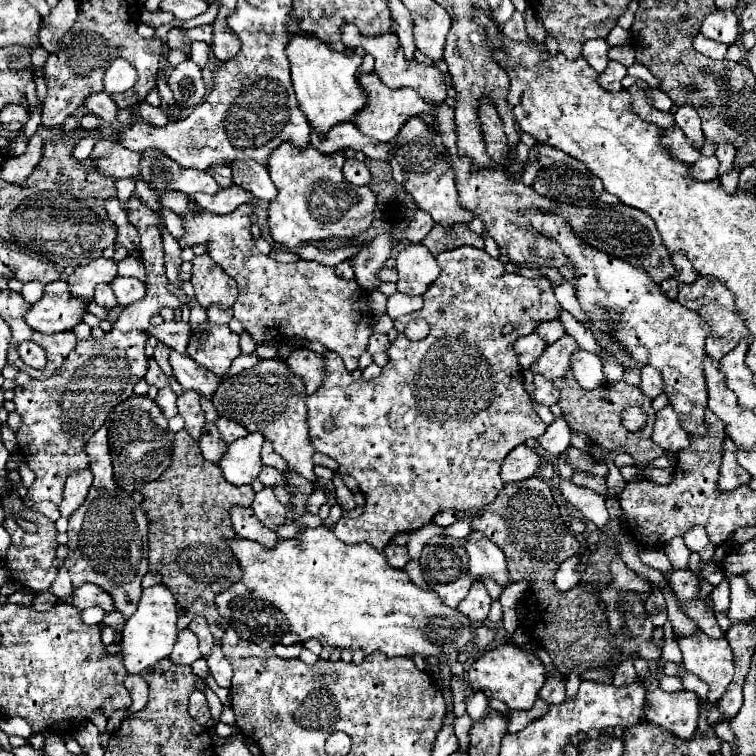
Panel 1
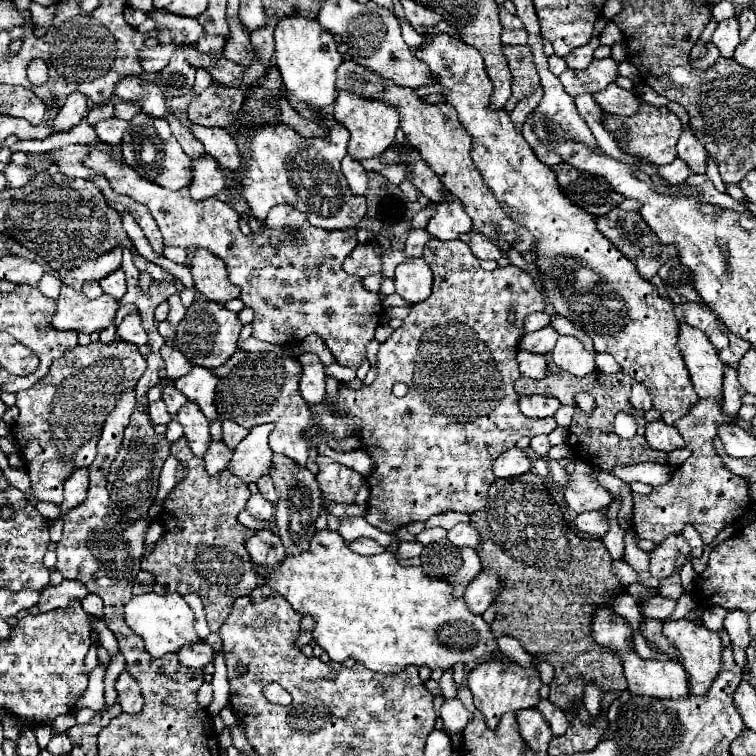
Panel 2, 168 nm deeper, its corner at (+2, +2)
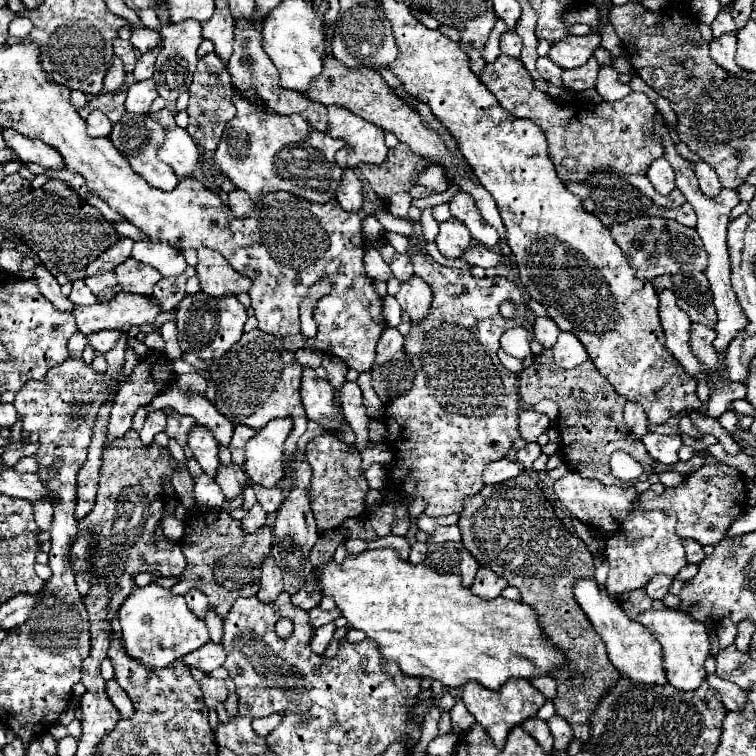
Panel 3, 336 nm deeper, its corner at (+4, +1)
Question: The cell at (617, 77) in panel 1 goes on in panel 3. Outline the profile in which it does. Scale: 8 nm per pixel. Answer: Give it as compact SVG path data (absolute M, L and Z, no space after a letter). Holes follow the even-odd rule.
M590 58L584 66L580 68L572 68L572 70L564 70L562 72L562 86L574 92L582 92L588 88L596 86L596 74L598 74L600 64L596 62L596 58Z

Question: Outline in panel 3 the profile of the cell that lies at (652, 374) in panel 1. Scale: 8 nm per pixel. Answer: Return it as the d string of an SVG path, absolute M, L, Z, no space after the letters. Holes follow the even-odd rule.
M626 402L624 408L624 420L628 424L628 428L636 434L636 436L644 436L648 432L648 418L646 412L642 410L642 406L638 402Z

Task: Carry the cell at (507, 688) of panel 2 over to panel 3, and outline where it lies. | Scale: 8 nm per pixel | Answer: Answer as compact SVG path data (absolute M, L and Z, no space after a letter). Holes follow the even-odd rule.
M510 678L500 690L488 690L474 680L470 680L462 686L462 702L474 714L476 722L488 732L488 736L494 740L494 744L498 748L502 748L502 744L506 742L510 728L522 724L522 720L536 716L538 708L544 704L544 700L546 700L544 694L540 690L536 690L530 684L530 680L522 680L522 678Z

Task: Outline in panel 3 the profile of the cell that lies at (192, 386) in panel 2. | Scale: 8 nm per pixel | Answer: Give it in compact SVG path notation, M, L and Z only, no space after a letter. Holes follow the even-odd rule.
M170 386L168 390L164 390L162 394L158 394L150 402L150 408L152 410L158 410L158 408L162 410L164 406L172 406L180 414L194 416L198 424L202 424L202 426L206 426L206 428L212 430L214 438L220 444L226 444L228 446L230 436L232 436L232 430L234 430L234 424L230 420L226 420L204 394L182 390L178 386Z

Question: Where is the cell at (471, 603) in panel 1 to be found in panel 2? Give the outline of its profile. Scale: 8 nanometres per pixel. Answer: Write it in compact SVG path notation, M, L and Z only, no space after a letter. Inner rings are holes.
M482 571L466 589L464 599L472 613L482 615L494 601L496 595L502 591L500 577L496 577L494 571Z

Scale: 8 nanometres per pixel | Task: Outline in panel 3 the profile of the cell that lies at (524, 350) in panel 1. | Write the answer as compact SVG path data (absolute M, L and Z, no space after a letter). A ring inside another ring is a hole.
M536 318L534 322L534 336L544 348L552 348L556 338L560 334L560 328L550 318Z

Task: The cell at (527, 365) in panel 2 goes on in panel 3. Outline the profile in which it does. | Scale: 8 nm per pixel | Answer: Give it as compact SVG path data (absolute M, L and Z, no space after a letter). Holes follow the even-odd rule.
M500 350L500 352L498 352L498 358L500 358L500 362L502 362L508 370L512 370L512 372L516 372L516 374L524 370L522 360L520 360L520 358L514 358L514 356L508 356L508 354L504 354L504 350Z

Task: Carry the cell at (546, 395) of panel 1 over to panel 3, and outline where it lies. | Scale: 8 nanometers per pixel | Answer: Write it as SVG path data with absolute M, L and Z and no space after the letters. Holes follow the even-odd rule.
M520 410L520 434L526 442L536 442L550 426L550 418L536 410Z

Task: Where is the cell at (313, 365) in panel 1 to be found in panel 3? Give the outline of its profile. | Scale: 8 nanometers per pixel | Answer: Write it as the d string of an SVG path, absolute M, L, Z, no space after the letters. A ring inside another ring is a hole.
M310 366L304 368L300 394L302 394L302 404L304 404L310 420L320 422L326 430L338 430L340 428L340 424L344 422L344 416L342 416L342 412L334 414L334 408L332 408L334 390L332 390L330 382L320 380L316 376L314 368L310 368Z

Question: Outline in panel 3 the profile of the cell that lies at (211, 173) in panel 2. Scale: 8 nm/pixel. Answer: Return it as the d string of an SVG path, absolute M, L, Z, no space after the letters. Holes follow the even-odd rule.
M172 128L166 132L166 142L162 144L158 158L172 166L178 178L192 178L200 166L200 148L188 136L186 128Z

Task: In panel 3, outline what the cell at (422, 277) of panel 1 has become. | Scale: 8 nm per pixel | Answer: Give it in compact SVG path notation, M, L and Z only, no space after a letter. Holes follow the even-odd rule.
M412 276L410 280L402 282L396 300L402 310L410 316L410 320L422 320L422 316L426 316L430 308L432 290L420 276Z

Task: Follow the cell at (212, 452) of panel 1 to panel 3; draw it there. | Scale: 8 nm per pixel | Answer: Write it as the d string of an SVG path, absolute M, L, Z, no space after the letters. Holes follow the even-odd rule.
M220 464L214 480L222 488L226 498L234 498L248 484L246 478L244 478L244 470L236 464Z

